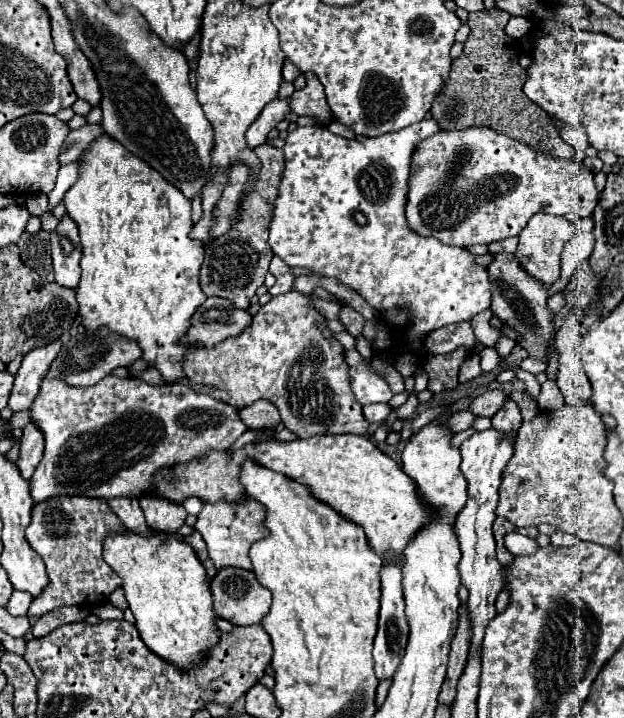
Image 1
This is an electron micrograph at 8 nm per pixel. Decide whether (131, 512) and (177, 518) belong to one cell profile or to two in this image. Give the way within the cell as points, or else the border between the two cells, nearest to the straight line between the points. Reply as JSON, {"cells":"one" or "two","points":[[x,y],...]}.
{"cells":"two","points":[[138,498],[139,505],[143,510],[147,525],[150,527],[150,530]]}

